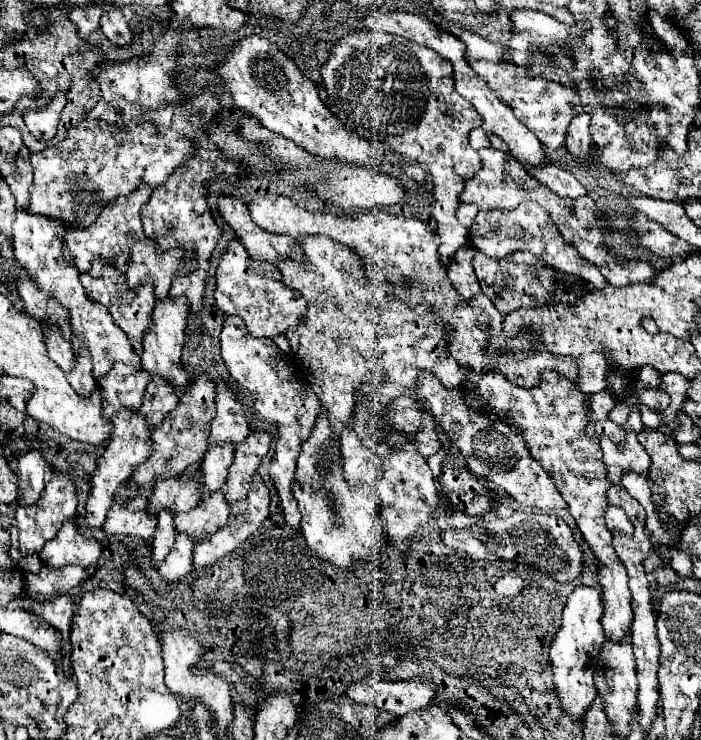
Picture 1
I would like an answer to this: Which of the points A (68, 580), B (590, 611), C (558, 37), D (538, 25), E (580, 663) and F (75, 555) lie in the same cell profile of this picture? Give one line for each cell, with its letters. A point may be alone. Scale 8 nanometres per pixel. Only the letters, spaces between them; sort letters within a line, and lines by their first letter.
A
B E
C D
F

